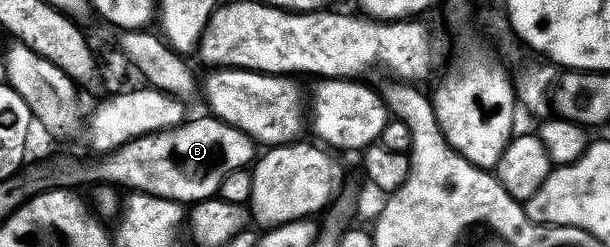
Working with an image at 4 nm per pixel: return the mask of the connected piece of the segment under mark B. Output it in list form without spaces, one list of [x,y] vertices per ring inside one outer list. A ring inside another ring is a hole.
[[[213,116],[205,117],[199,122],[190,120],[175,129],[137,138],[99,157],[99,162],[90,166],[91,180],[111,182],[110,186],[114,188],[127,186],[127,191],[151,194],[153,198],[179,204],[206,204],[217,199],[226,177],[237,170],[247,169],[255,161],[256,143],[243,130],[220,122]]]

